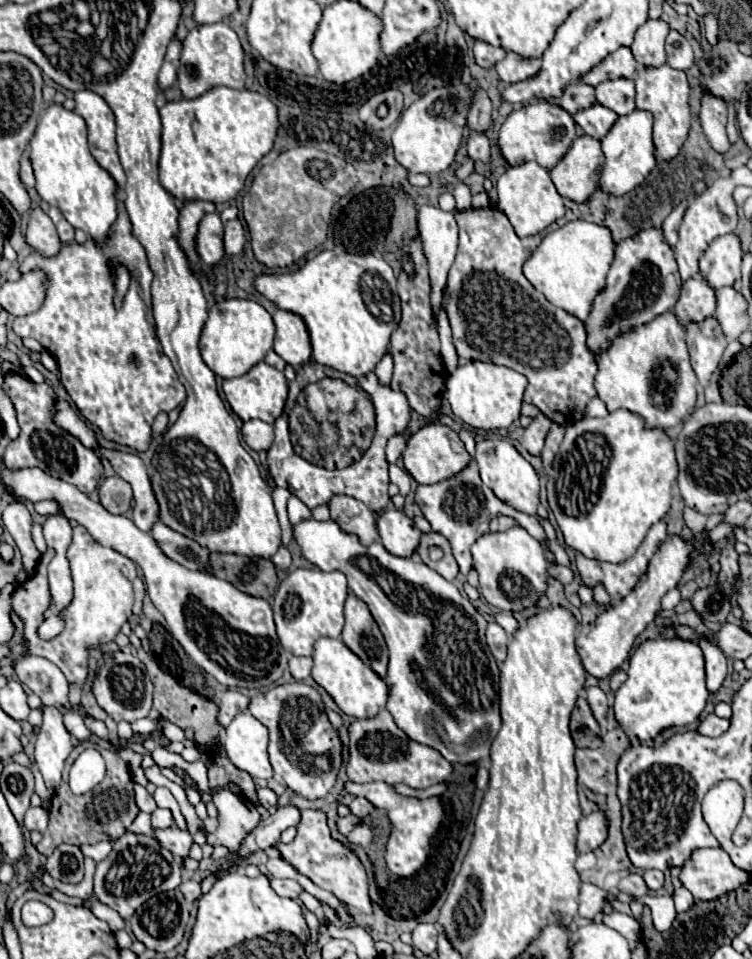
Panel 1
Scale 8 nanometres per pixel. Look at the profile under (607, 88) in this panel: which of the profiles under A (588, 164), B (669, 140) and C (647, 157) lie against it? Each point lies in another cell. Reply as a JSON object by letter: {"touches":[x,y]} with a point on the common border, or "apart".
{"A":"apart","B":{"touches":[634,94]},"C":{"touches":[628,113]}}

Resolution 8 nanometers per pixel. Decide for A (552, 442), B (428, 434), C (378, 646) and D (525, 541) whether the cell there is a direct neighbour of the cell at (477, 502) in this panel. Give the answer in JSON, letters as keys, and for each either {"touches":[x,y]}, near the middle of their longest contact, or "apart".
{"A":"apart","B":{"touches":[448,477]},"C":"apart","D":{"touches":[472,545]}}

